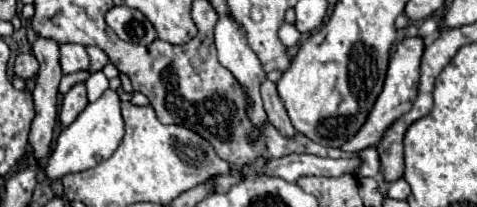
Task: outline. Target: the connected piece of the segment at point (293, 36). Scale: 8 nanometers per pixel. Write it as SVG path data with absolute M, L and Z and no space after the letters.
M283 23L283 25L279 27L279 39L281 39L281 43L283 43L285 47L293 47L293 45L297 45L297 43L301 41L301 33L295 29L295 25Z

